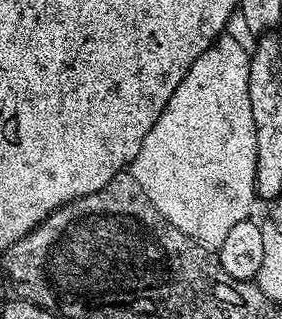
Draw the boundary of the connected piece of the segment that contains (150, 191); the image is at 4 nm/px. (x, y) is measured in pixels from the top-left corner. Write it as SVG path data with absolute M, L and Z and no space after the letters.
M226 34L218 36L210 48L203 50L203 54L199 54L199 58L195 58L191 70L185 75L183 82L179 82L175 94L171 94L171 102L167 102L163 114L159 114L159 122L155 122L155 126L151 126L147 138L143 138L143 146L139 146L139 154L135 154L131 165L133 181L140 186L143 194L147 194L147 198L151 198L151 206L155 206L155 210L159 210L159 214L163 214L163 218L167 218L167 222L171 222L171 226L183 230L183 234L187 234L187 238L191 238L206 250L217 250L223 242L223 238L230 233L230 229L233 229L239 222L250 219L254 215L252 213L253 200L258 199L257 131L255 130L255 118L251 114L251 94L249 93L250 55L251 53L239 46L235 39Z

